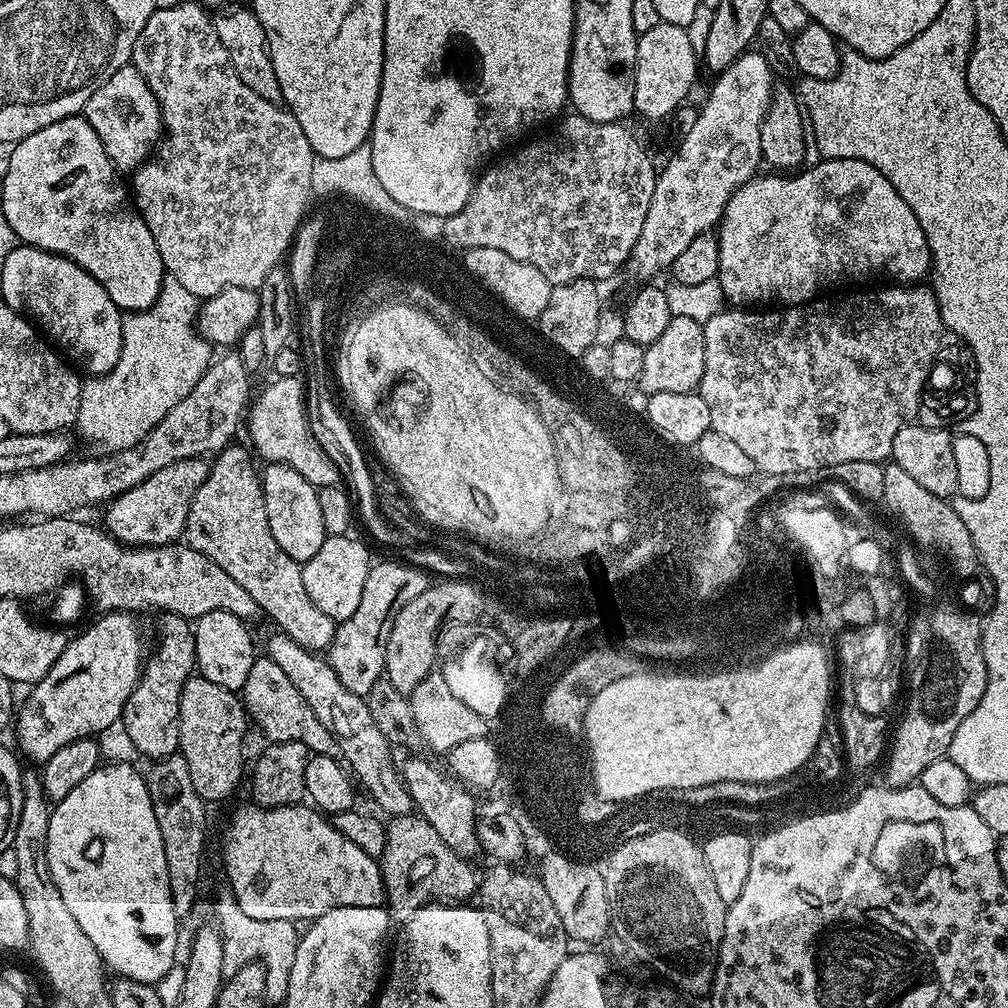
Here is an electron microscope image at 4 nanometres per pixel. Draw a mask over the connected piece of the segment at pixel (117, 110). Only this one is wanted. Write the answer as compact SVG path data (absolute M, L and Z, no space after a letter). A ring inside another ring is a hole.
M131 66L119 68L117 72L107 76L102 82L102 86L98 86L98 90L94 90L94 94L90 94L90 102L86 102L82 115L85 120L90 122L90 126L94 126L94 134L98 134L98 138L102 138L102 146L112 165L121 173L125 172L124 174L131 173L149 159L153 155L154 145L162 136L160 104L154 98L146 78L142 78L140 71Z

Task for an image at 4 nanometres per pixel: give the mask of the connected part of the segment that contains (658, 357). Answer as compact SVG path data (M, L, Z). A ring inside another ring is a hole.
M673 316L670 326L666 326L666 331L654 343L645 347L638 387L648 396L694 392L700 387L705 366L706 342L703 323L694 318Z

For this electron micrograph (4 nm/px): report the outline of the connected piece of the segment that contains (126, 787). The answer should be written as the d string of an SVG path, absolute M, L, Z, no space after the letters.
M108 764L98 767L90 778L82 778L66 798L55 801L51 809L50 830L48 831L48 857L50 858L50 874L54 874L54 886L58 886L58 894L66 902L66 910L77 920L78 926L94 942L94 950L104 959L109 969L116 971L117 977L142 982L153 986L159 985L160 979L172 968L176 960L176 943L180 940L178 917L174 910L174 902L170 898L170 874L166 874L166 850L162 846L162 830L158 830L158 818L154 818L154 806L148 793L148 782L143 775L140 776L128 764Z

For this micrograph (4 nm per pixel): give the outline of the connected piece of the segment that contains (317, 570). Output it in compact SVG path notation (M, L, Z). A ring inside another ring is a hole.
M352 534L325 535L322 550L302 565L302 583L306 585L306 594L310 594L310 602L332 620L339 622L350 618L362 598L362 586L366 586L366 574L373 563L373 557L368 557L367 546L355 540Z

